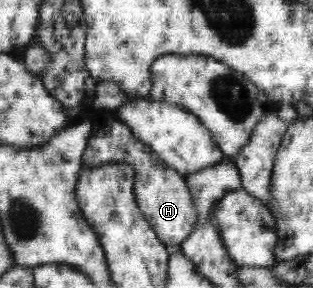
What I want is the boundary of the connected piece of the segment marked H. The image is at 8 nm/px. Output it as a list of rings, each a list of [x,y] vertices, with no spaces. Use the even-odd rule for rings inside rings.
[[[106,111],[99,120],[93,121],[92,134],[82,154],[82,166],[99,166],[101,163],[119,161],[134,166],[136,204],[145,220],[153,227],[159,241],[171,249],[178,248],[198,222],[198,211],[185,176],[165,165],[146,142],[139,140],[129,126],[117,119],[115,112]]]

